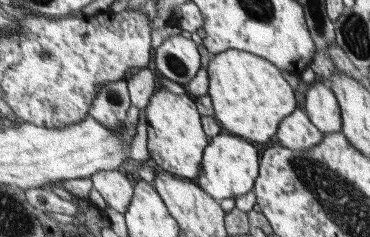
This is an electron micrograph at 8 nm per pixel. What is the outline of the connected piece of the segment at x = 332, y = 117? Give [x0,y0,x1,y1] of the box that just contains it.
[303,80,342,134]

